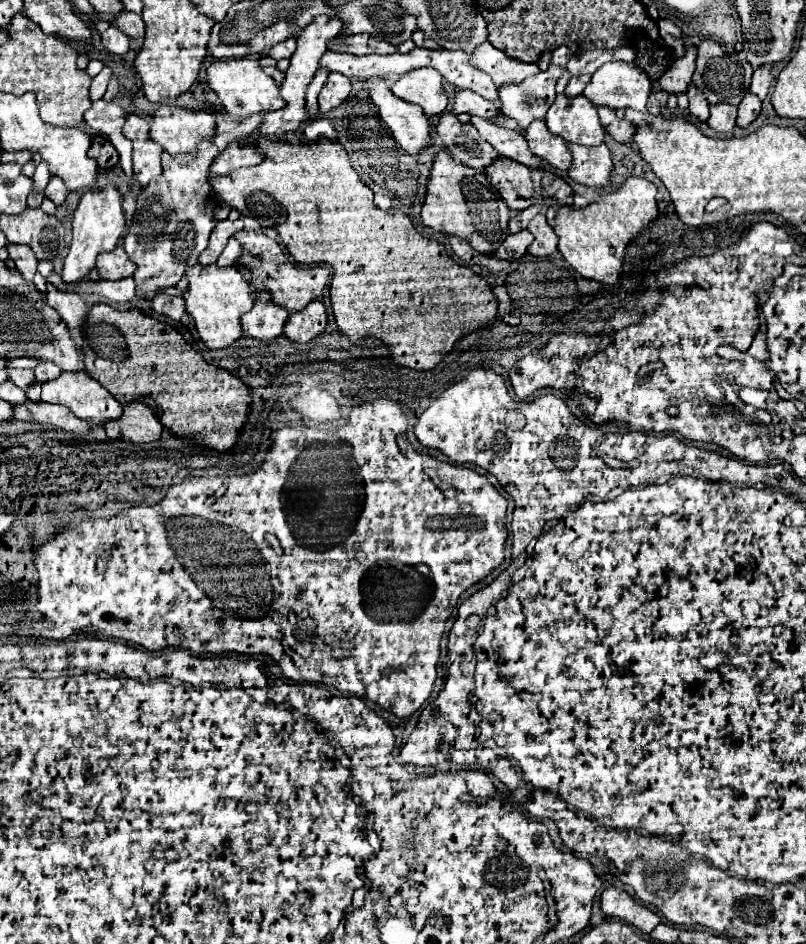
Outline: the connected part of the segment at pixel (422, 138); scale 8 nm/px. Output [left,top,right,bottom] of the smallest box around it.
[362,77,430,155]

